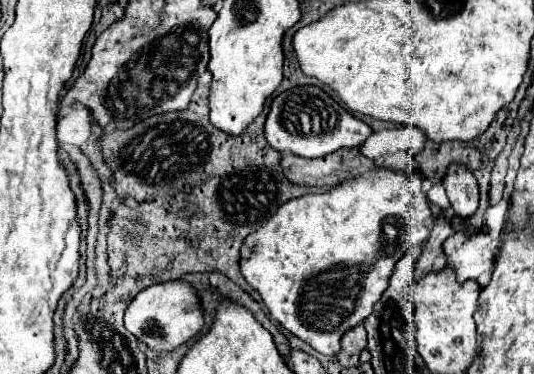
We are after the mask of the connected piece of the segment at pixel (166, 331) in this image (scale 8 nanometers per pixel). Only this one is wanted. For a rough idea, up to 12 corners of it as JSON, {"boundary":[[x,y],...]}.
{"boundary":[[186,281],[140,291],[124,327],[158,355],[200,333],[204,311]]}

